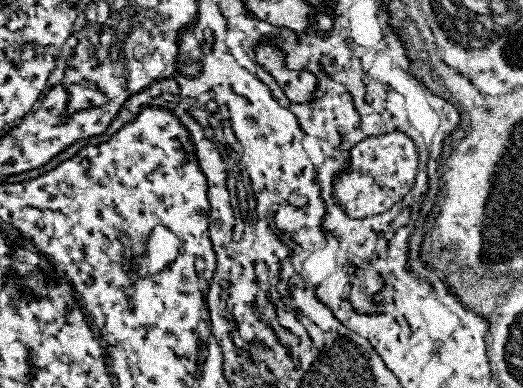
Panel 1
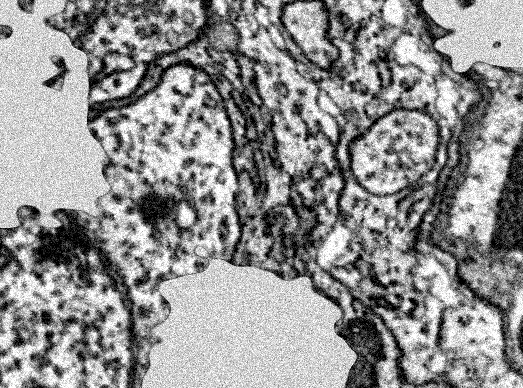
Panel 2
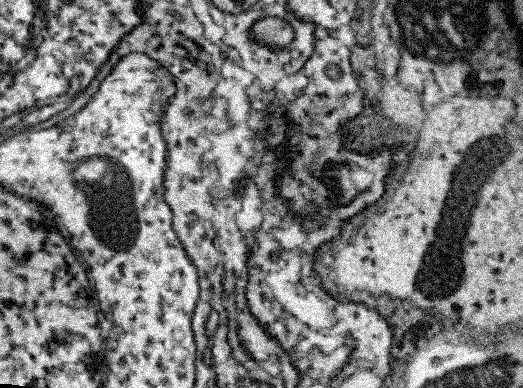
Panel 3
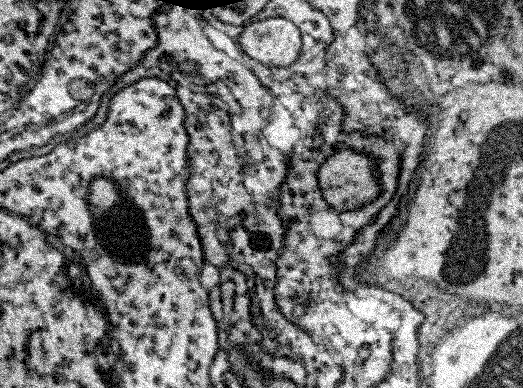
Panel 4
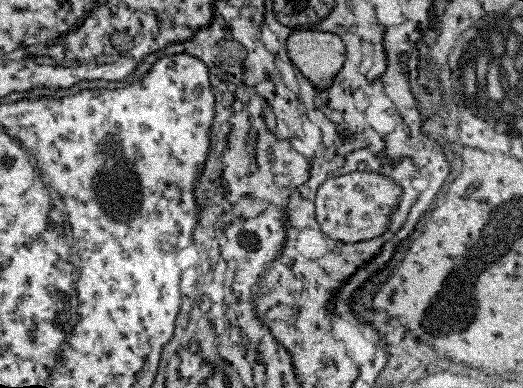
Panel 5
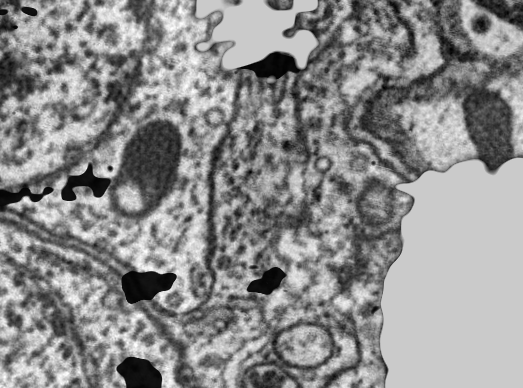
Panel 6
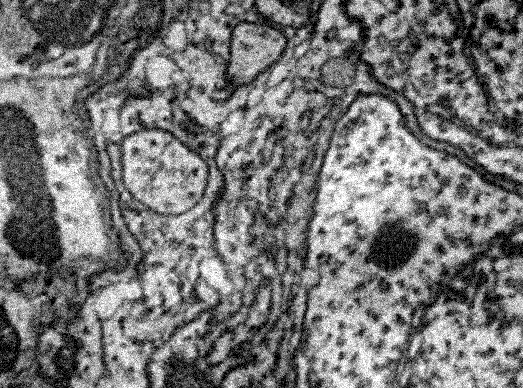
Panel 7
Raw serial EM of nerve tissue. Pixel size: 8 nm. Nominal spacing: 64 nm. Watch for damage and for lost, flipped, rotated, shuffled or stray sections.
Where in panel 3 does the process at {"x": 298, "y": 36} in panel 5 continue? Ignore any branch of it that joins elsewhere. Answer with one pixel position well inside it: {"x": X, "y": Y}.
{"x": 273, "y": 32}

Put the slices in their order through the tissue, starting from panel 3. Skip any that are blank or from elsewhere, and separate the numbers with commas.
3, 6, 4, 5, 7, 2, 1

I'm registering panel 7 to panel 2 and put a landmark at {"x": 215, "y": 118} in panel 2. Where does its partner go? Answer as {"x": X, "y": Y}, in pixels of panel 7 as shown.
{"x": 337, "y": 154}

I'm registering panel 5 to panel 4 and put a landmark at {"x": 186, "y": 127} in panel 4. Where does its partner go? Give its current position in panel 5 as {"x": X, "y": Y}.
{"x": 209, "y": 108}

